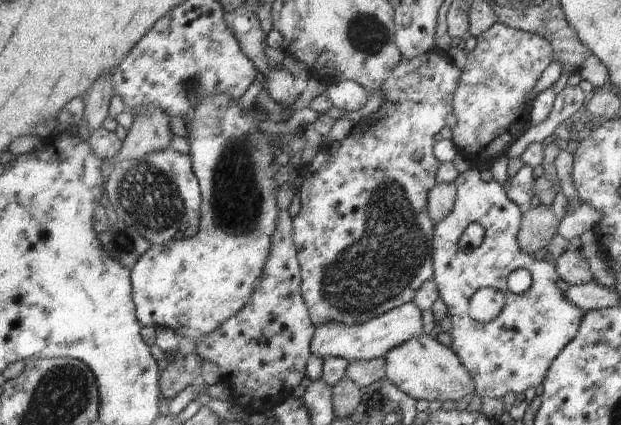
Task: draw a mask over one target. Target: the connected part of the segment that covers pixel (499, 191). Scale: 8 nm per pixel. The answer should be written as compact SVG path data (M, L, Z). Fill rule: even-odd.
M470 169L467 173L460 175L458 186L459 199L456 201L454 211L441 224L436 225L434 239L434 281L448 309L447 314L451 316L450 333L452 337L455 337L451 348L468 369L480 398L499 399L505 393L513 393L517 396L527 388L535 388L543 383L553 359L577 334L585 312L568 303L563 293L555 287L556 275L552 260L547 258L536 261L529 253L517 247L516 235L520 230L520 219L523 213L508 199L503 185L495 180L485 183L485 179L481 179L481 169ZM474 222L485 229L485 240L479 249L467 253L459 247L459 244L462 234ZM518 268L524 268L531 275L532 283L525 293L514 295L507 290L506 278L511 271ZM484 288L495 289L503 297L501 312L488 323L477 322L470 315L472 298Z

